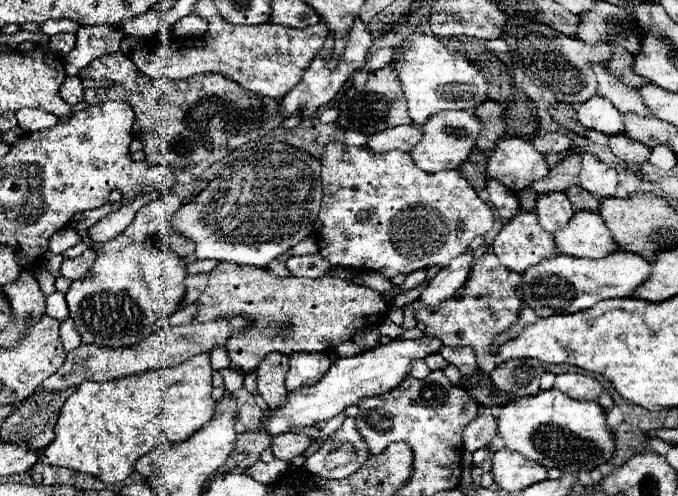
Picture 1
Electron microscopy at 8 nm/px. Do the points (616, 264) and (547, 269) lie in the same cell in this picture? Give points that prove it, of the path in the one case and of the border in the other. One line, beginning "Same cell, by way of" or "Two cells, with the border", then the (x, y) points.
Same cell, by way of (581, 268)

